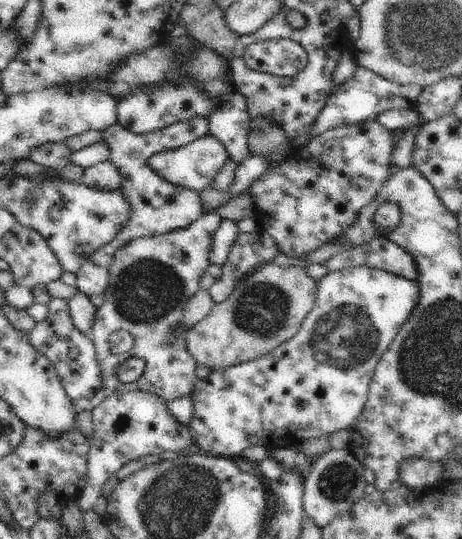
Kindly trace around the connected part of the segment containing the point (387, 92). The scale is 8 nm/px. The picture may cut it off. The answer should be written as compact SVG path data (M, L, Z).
M357 66L354 75L342 85L339 85L329 96L324 109L318 114L308 135L311 140L318 137L326 130L339 125L354 125L364 122L376 121L377 117L391 109L413 110L423 92L422 85L407 83L402 85L396 81L383 78L373 71L362 66Z

